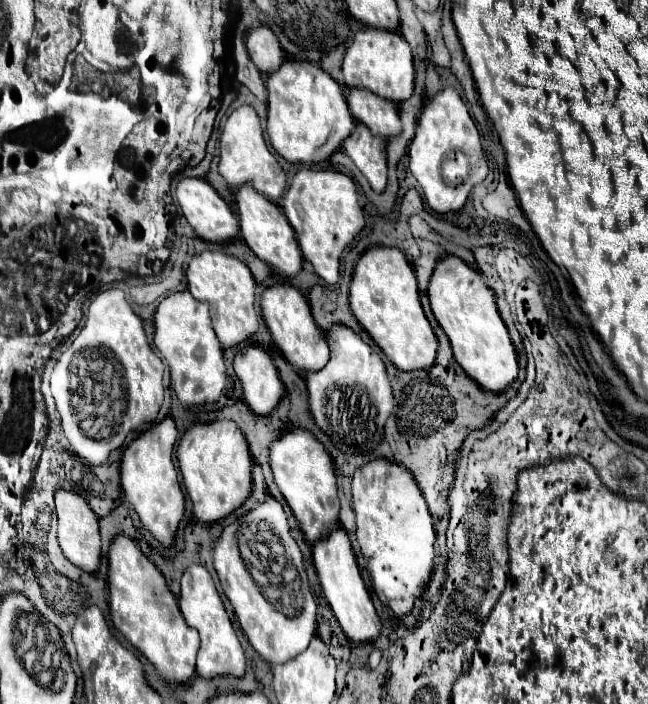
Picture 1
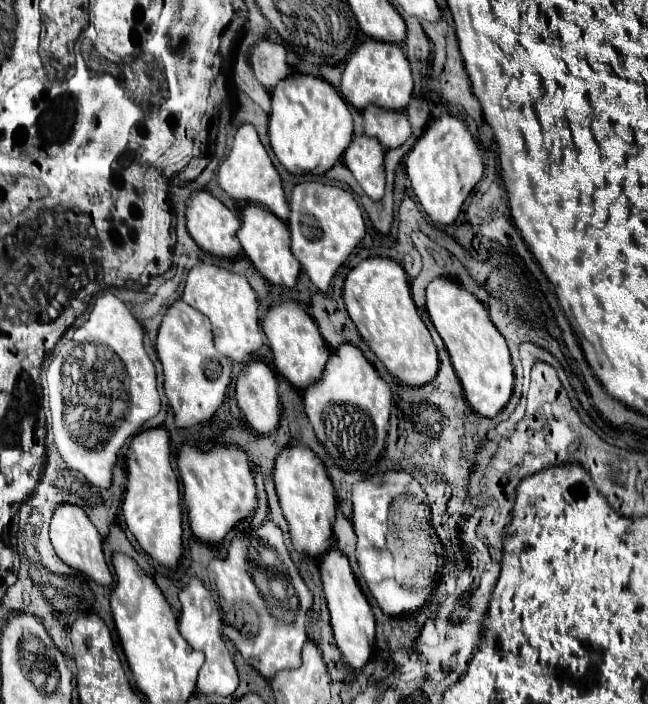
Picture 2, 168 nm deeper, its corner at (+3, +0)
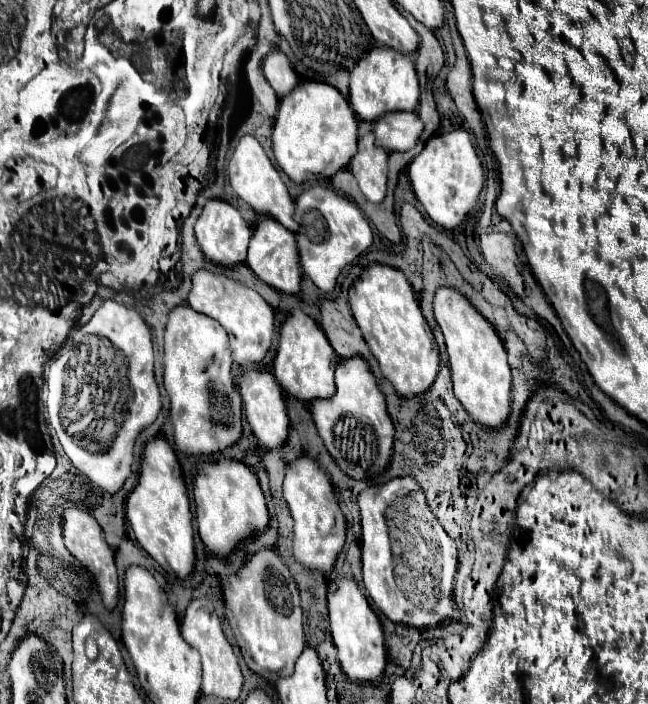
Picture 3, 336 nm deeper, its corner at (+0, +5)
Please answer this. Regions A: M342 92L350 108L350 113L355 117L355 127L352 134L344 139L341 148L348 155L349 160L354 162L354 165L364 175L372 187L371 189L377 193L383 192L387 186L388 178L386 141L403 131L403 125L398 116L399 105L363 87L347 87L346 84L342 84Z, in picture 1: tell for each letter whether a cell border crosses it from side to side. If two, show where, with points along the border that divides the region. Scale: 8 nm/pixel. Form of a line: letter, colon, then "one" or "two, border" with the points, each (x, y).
A: two, border (355, 120), (359, 120), (373, 134), (378, 134), (386, 140)

